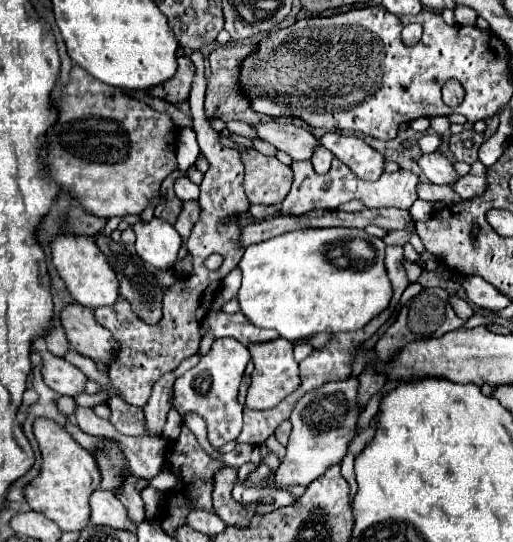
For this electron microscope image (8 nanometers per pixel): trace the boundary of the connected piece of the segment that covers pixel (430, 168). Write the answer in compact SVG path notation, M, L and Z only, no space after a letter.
M431 152L431 154L423 154L417 160L421 172L429 178L429 182L433 184L453 184L459 176L453 170L453 162L439 154L439 152Z

